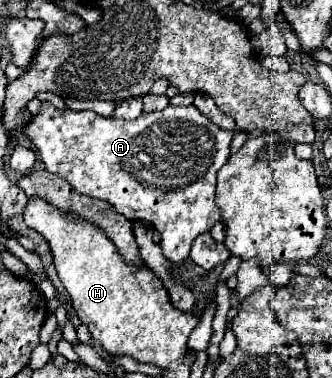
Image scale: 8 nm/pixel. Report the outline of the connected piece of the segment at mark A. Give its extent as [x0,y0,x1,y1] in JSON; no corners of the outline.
[24,104,232,262]

